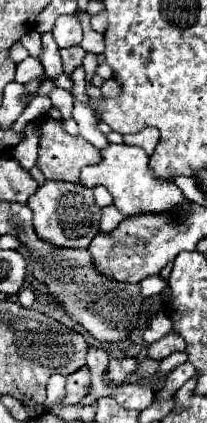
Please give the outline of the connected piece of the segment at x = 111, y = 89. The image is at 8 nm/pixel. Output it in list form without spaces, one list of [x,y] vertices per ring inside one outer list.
[[[111,78],[103,81],[100,90],[105,97],[116,97],[121,93],[121,86],[115,78]]]

